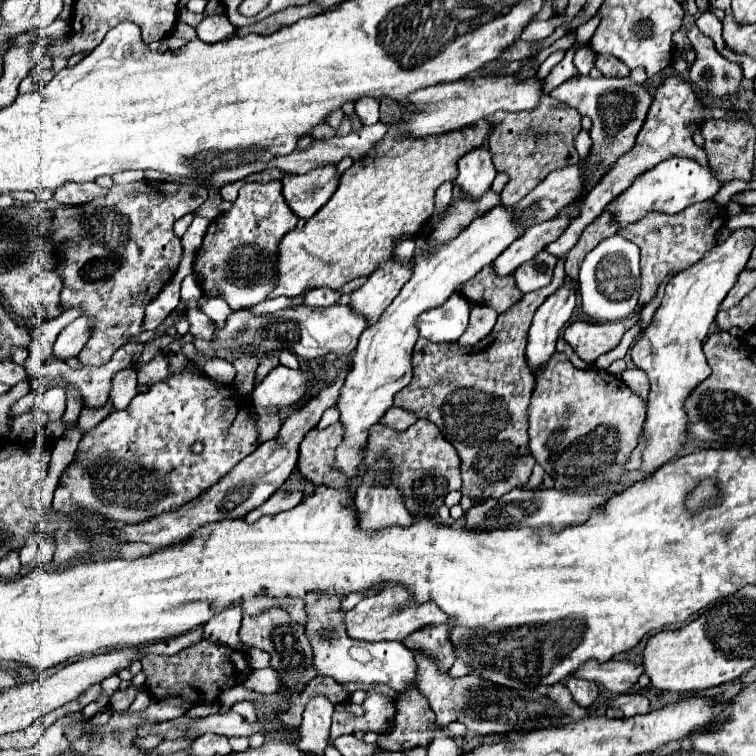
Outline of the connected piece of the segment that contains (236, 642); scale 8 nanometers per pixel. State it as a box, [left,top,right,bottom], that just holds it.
[204,603,244,649]

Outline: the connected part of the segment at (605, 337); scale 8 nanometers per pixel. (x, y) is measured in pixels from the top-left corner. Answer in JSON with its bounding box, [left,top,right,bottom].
[562,310,641,365]

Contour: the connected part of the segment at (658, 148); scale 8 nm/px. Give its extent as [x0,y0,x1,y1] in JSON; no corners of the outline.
[544,75,706,257]

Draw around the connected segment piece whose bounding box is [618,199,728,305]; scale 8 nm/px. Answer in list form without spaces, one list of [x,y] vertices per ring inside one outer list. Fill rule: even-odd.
[[[708,199],[698,205],[686,207],[678,215],[662,215],[660,211],[650,211],[650,215],[646,215],[638,223],[632,223],[632,227],[620,227],[618,233],[624,239],[636,243],[642,253],[642,261],[640,261],[642,291],[638,299],[640,305],[648,305],[656,297],[658,287],[664,283],[668,275],[680,273],[698,259],[702,259],[702,255],[716,245],[716,237],[724,227],[726,219],[728,219],[726,209],[716,205],[716,201]]]

